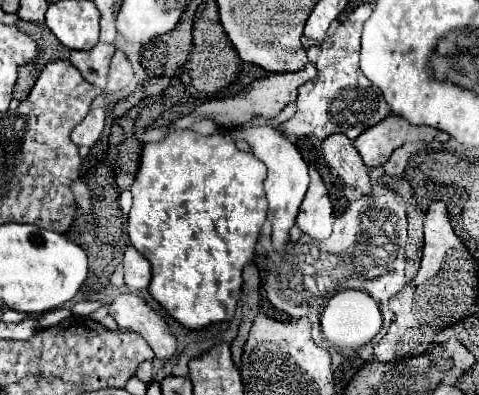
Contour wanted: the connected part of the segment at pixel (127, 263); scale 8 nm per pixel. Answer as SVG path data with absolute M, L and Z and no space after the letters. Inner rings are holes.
M128 248L122 258L126 286L130 290L144 290L150 284L150 262L142 258L142 254L136 248Z

